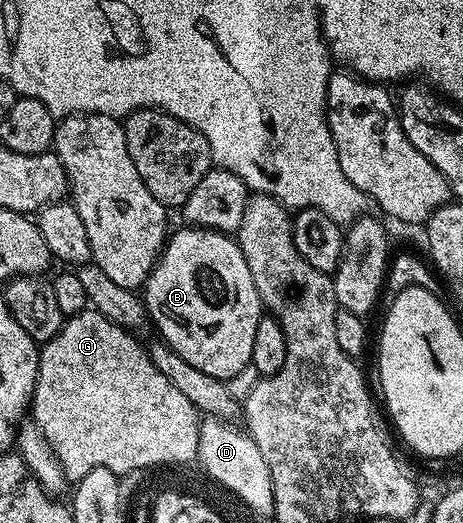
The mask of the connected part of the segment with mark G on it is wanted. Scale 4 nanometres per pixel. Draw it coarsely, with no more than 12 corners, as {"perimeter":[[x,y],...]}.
{"perimeter":[[94,309],[39,348],[68,480],[196,462],[201,412]]}

